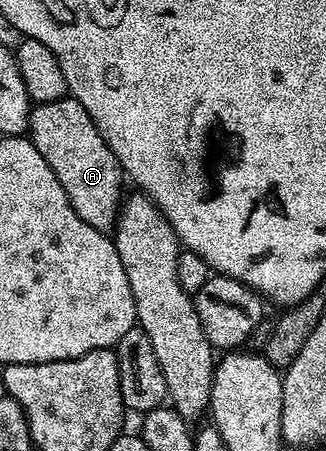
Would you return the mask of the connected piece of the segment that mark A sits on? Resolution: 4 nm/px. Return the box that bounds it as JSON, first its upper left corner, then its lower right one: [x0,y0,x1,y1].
[29,98,125,233]

